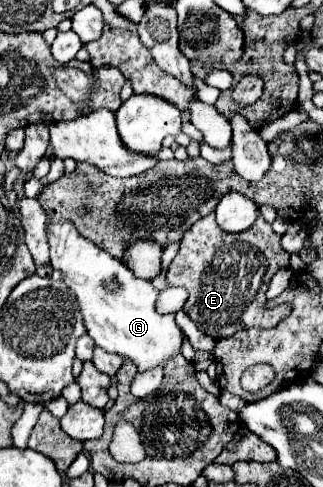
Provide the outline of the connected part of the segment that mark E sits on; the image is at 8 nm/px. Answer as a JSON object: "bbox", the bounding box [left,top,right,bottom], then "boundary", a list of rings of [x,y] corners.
{"bbox":[166,213,290,339],"boundary":[[[210,213],[182,237],[180,251],[168,267],[166,281],[170,287],[180,285],[188,289],[190,297],[184,311],[196,327],[214,339],[222,339],[244,329],[250,317],[258,309],[264,309],[268,283],[276,271],[288,267],[288,261],[290,255],[282,249],[280,235],[262,217],[244,233],[226,233],[216,225],[214,213]]]}

